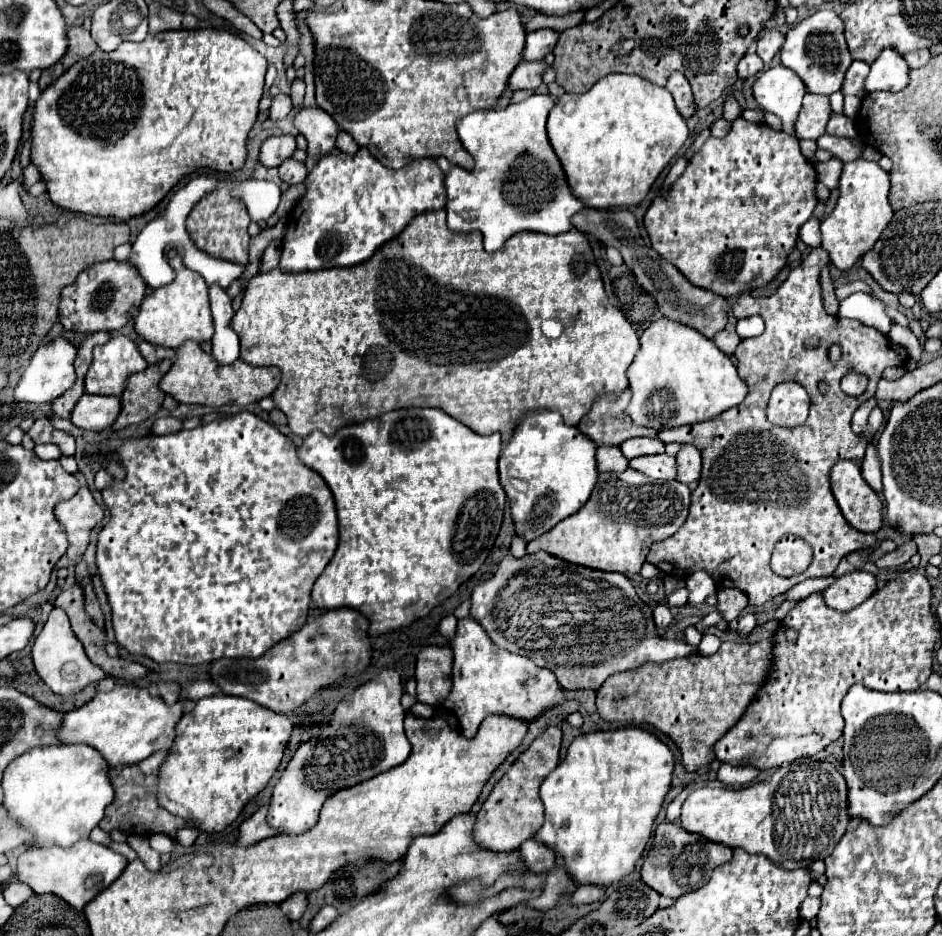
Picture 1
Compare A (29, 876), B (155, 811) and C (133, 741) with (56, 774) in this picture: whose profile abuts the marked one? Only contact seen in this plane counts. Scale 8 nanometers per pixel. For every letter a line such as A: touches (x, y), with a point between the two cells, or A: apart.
A: touches (56, 845)
B: touches (113, 795)
C: touches (92, 748)

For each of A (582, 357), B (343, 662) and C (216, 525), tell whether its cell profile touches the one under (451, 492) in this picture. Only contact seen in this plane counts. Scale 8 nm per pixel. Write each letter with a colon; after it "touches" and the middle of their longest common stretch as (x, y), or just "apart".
A: touches (410, 407)
B: touches (358, 612)
C: touches (335, 513)

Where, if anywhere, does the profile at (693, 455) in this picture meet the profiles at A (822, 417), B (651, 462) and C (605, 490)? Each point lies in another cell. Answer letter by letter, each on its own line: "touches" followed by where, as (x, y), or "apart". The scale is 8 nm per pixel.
A: touches (700, 454)
B: touches (675, 467)
C: touches (681, 482)

